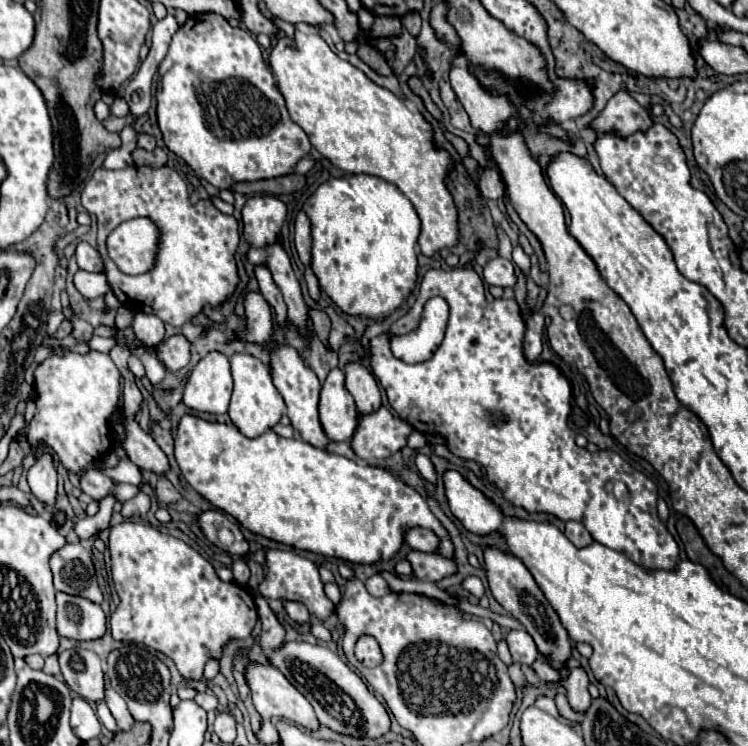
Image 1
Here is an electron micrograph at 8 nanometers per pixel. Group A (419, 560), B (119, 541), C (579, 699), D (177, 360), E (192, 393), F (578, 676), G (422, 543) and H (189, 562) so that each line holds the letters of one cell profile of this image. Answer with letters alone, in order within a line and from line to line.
A
B H
C F
D
E
G

